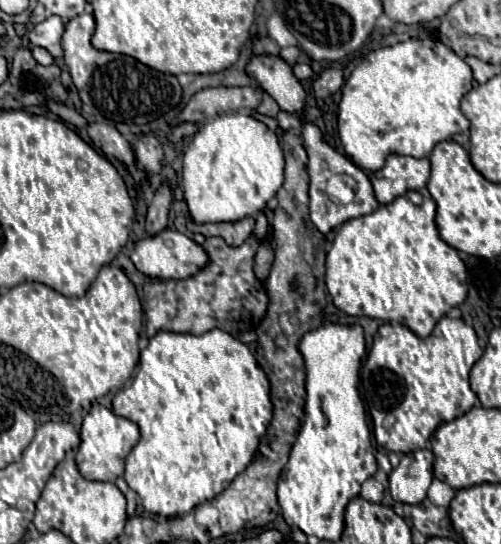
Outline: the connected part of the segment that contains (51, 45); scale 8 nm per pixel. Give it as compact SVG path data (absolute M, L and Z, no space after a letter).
M49 17L41 23L37 23L31 33L29 33L29 39L33 45L37 47L43 47L51 53L51 57L61 57L63 55L63 49L61 49L61 35L63 35L63 21L59 17Z

